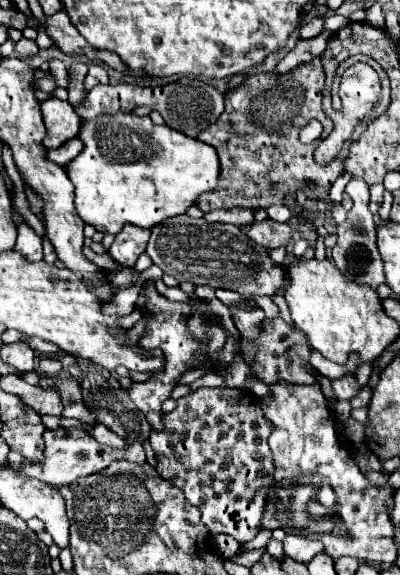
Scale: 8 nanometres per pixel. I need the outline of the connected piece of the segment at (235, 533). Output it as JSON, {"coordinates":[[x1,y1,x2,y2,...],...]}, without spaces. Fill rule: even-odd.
{"coordinates":[[199,387,189,395,177,399,177,405,171,413,163,415,161,431,151,429,149,443,157,457,157,473,163,479,169,479,175,487,183,489,187,501,199,507,203,513,203,523,207,529,217,533,227,533,239,543,251,541,263,523,267,493,273,485,275,465,271,461,271,449,267,445,267,433,271,433,271,421,263,417,259,401,243,391,229,387]]}

